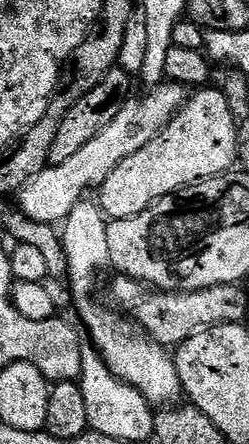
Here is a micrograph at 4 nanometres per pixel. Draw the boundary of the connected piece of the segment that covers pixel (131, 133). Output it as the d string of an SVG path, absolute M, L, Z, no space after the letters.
M176 83L159 87L156 95L158 101L151 108L146 100L131 99L123 103L117 120L112 121L100 134L96 134L96 138L92 138L84 146L73 149L69 155L62 158L67 160L60 161L58 165L55 163L53 166L47 166L39 176L28 181L20 193L22 215L38 224L58 226L65 222L68 214L72 214L72 210L89 193L86 191L89 188L97 189L108 178L108 174L112 174L112 170L121 160L140 151L146 145L146 141L151 139L150 128L165 126L188 99L187 89Z

